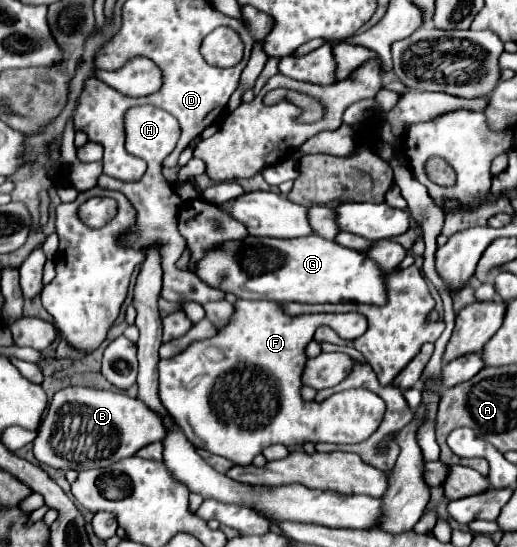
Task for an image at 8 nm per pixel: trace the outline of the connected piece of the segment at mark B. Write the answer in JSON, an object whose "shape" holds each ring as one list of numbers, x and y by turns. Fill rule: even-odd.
{"shape":[[69,386,53,396,37,438,33,440,33,454,51,468,81,472,107,468,121,458,133,456,143,446,163,440,165,434,161,414,147,408,139,398,129,398,121,392]]}

